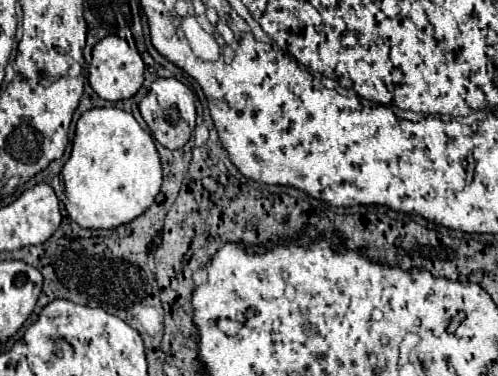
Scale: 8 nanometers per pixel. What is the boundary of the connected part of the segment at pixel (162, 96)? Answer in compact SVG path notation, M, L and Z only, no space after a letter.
M158 78L150 86L150 92L142 98L140 114L142 114L144 122L148 124L148 128L152 130L154 138L162 146L166 146L170 150L178 150L188 142L188 138L194 130L194 120L196 120L194 94L176 78Z

